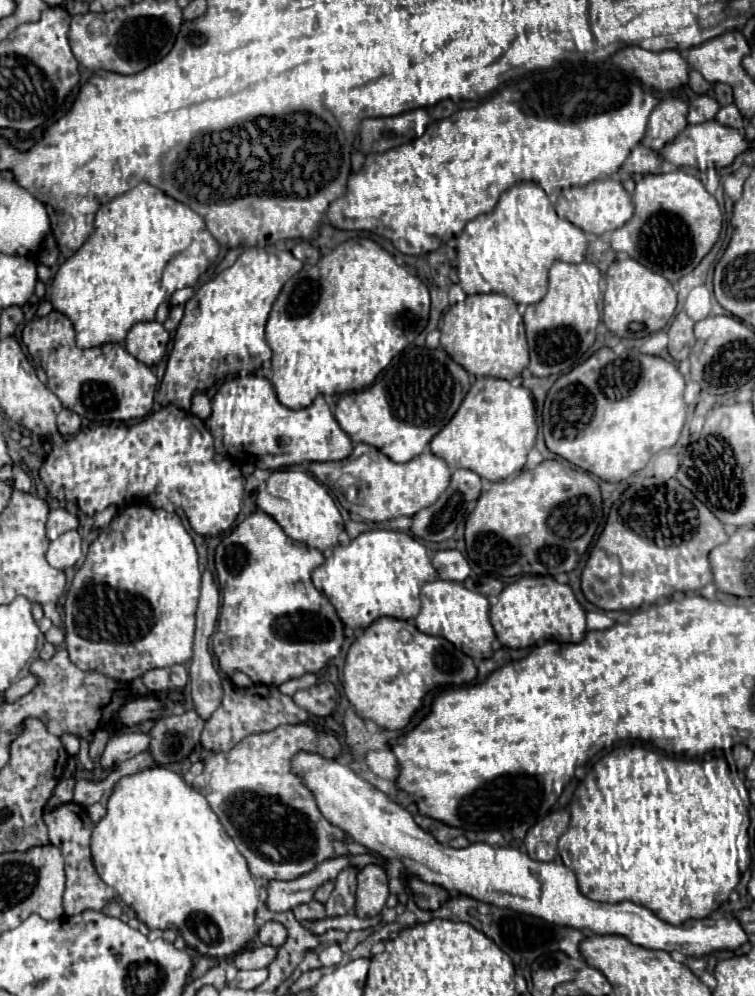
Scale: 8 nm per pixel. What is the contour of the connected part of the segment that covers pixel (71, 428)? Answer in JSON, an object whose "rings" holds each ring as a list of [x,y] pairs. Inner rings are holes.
{"rings":[[[62,408],[62,412],[58,414],[58,432],[62,436],[68,436],[68,434],[76,434],[80,430],[80,416],[76,416],[76,412],[68,410],[68,408]]]}

